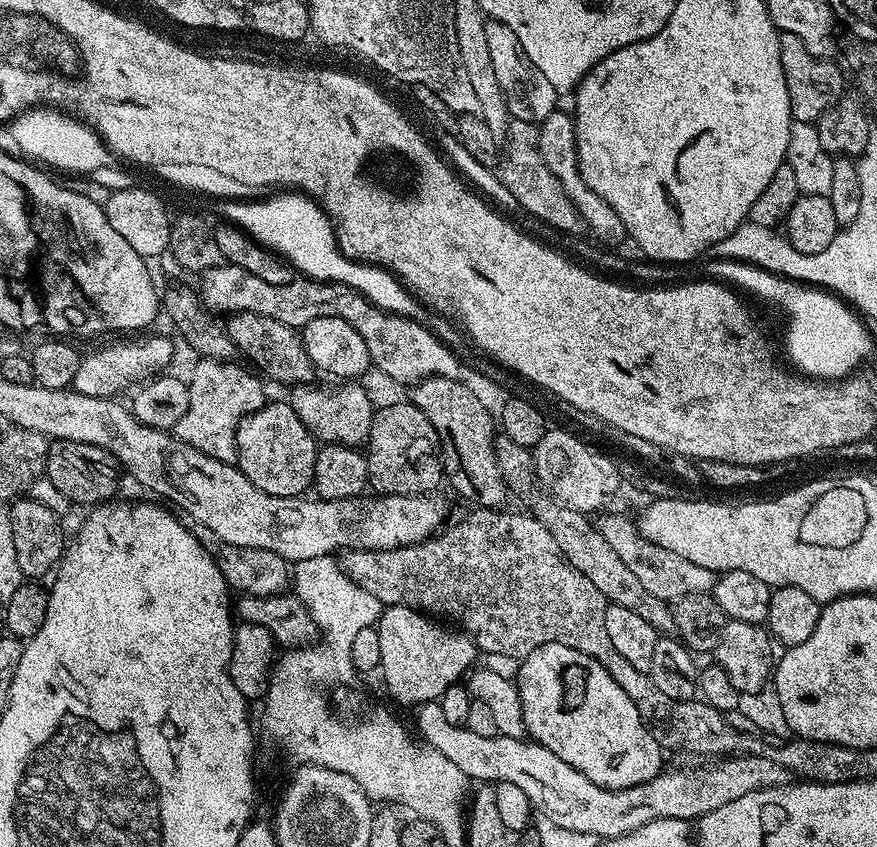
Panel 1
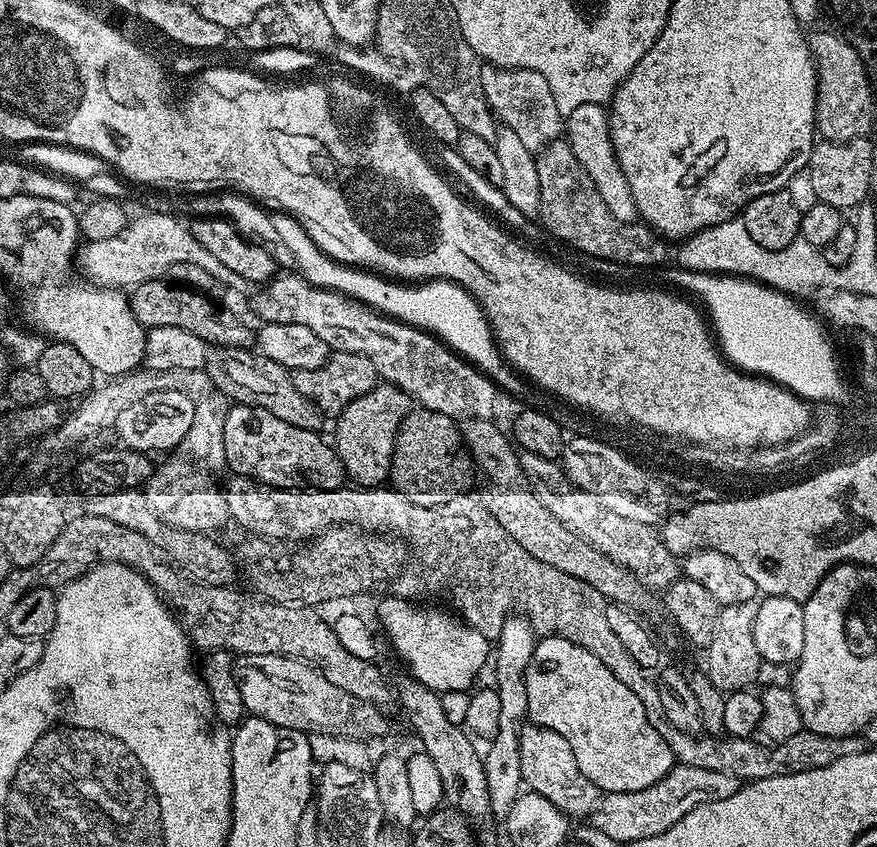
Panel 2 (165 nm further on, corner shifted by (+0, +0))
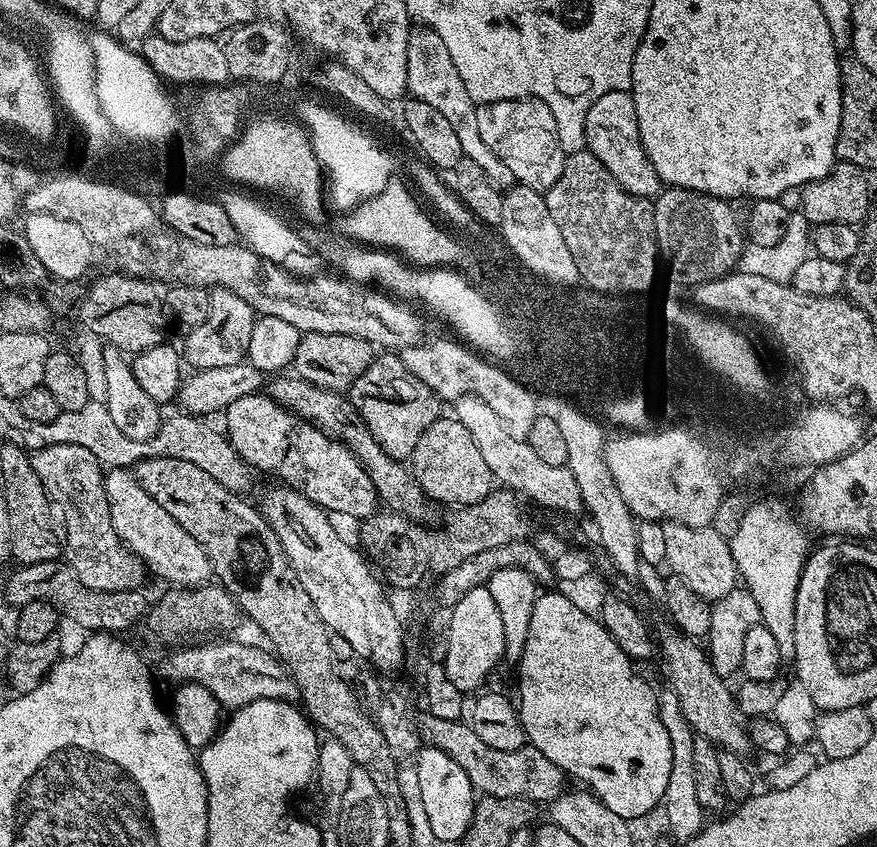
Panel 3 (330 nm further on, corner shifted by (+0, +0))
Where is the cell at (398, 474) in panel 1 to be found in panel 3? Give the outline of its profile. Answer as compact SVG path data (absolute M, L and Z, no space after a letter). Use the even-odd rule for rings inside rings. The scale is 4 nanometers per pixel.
M455 418L434 421L430 430L418 438L418 446L414 446L410 457L410 467L420 489L437 505L470 506L482 502L482 498L494 490L491 470L486 466L473 435Z

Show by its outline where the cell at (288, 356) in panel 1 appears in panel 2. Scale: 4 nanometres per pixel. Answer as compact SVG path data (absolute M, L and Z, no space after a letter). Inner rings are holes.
M164 278L142 282L131 289L130 303L134 318L138 318L145 330L158 326L174 326L178 330L198 334L198 338L202 338L209 346L246 349L253 347L254 328L243 324L233 309L217 304L194 288L185 288Z

